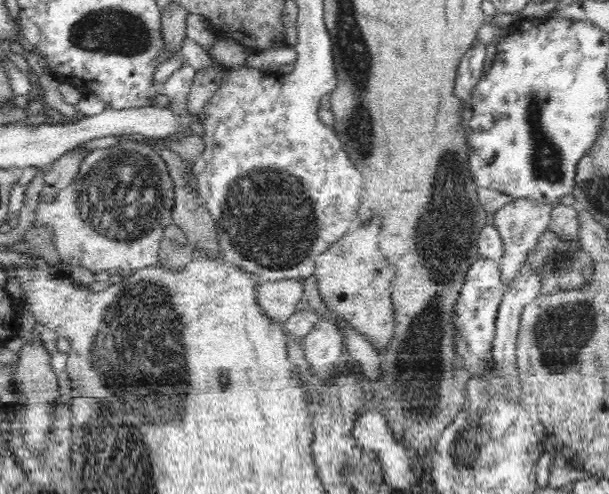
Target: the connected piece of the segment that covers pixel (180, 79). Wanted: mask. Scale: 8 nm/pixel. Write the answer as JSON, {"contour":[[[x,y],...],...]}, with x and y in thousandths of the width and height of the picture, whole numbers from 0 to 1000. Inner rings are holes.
{"contour":[[[296,111],[296,115],[299,117],[297,134],[282,146],[268,174],[269,190],[282,204],[282,215],[278,219],[289,231],[309,221],[307,196],[322,146],[315,132],[302,119],[302,113]]]}

